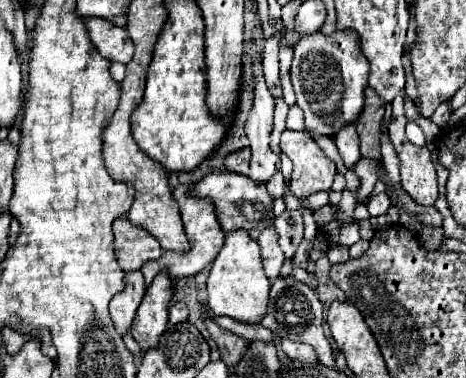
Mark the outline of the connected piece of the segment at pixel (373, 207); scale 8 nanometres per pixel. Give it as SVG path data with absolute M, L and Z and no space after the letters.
M379 193L379 195L371 197L371 201L369 201L369 205L367 205L367 209L369 209L371 217L385 215L385 213L389 211L389 207L391 207L391 199L389 199L389 195L387 195L387 193Z

